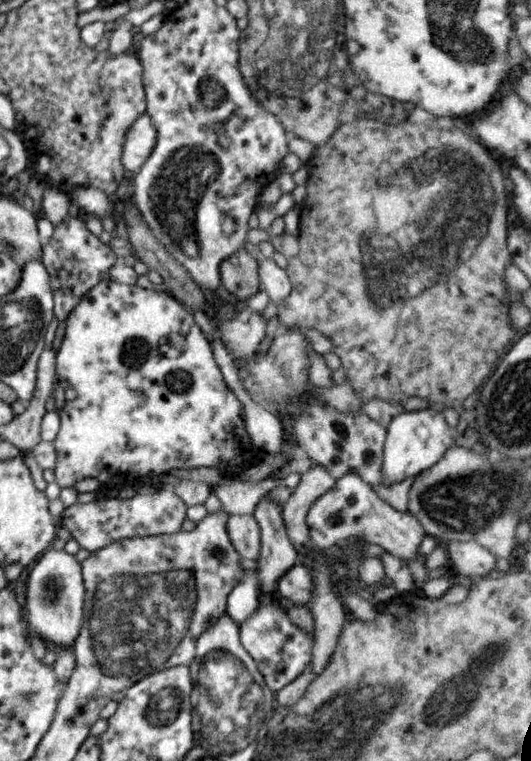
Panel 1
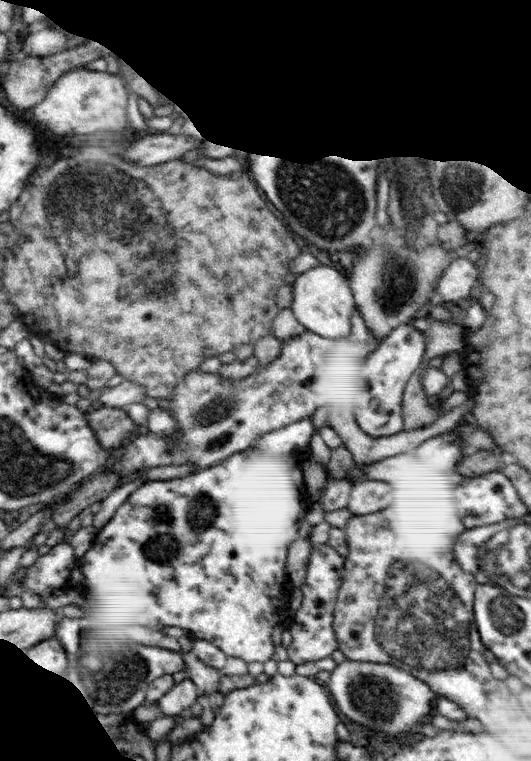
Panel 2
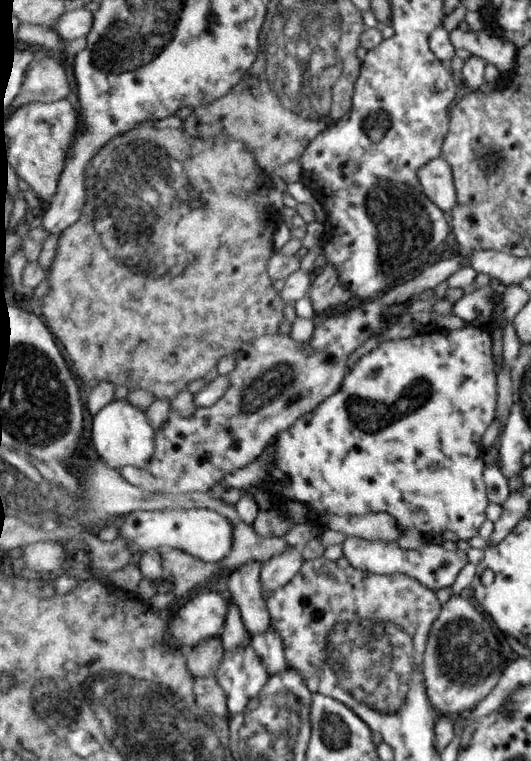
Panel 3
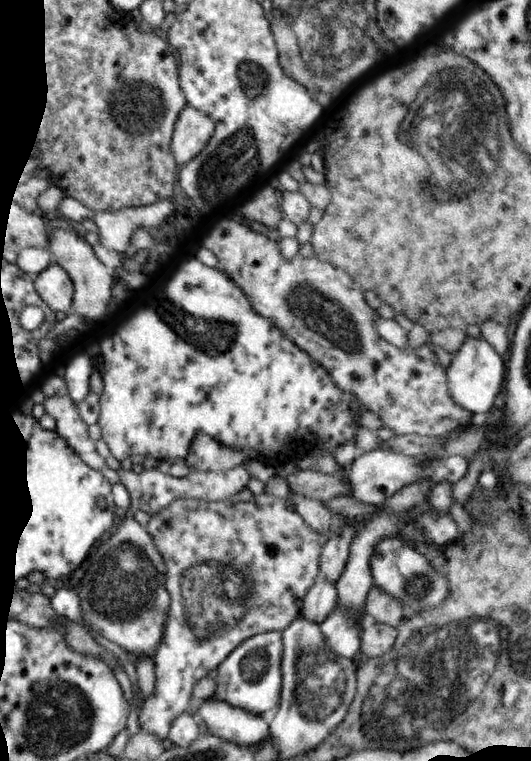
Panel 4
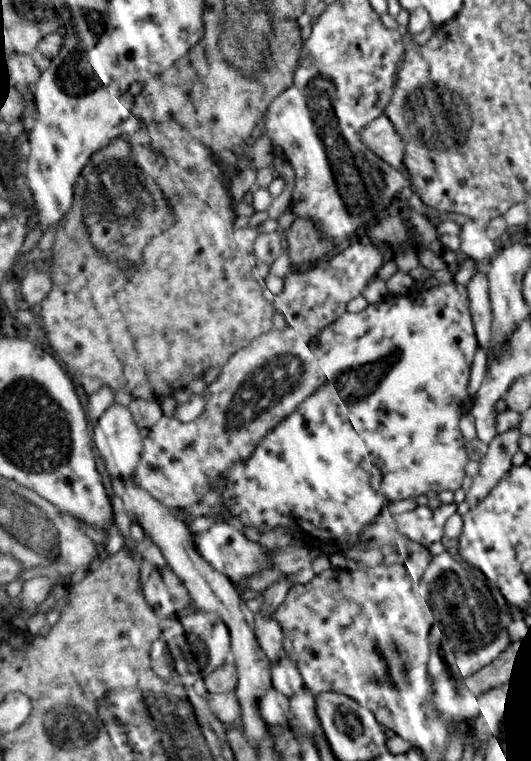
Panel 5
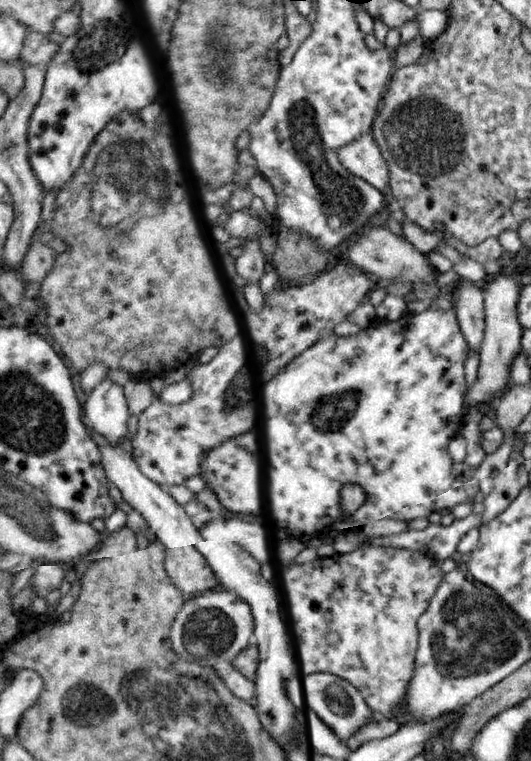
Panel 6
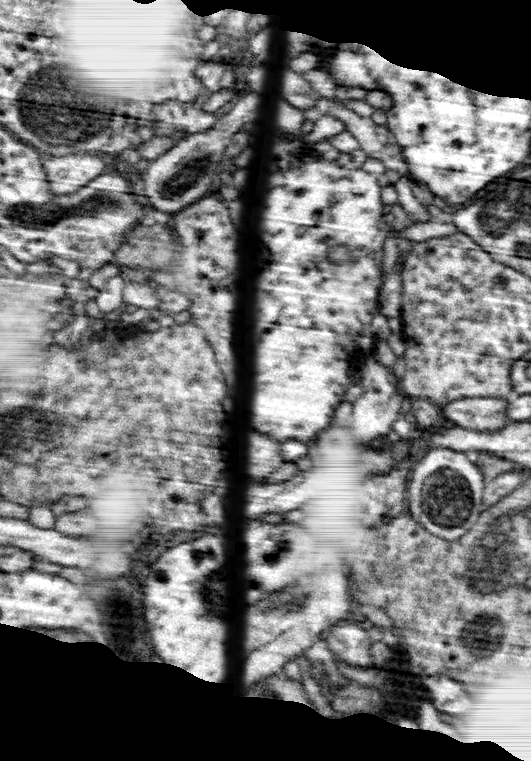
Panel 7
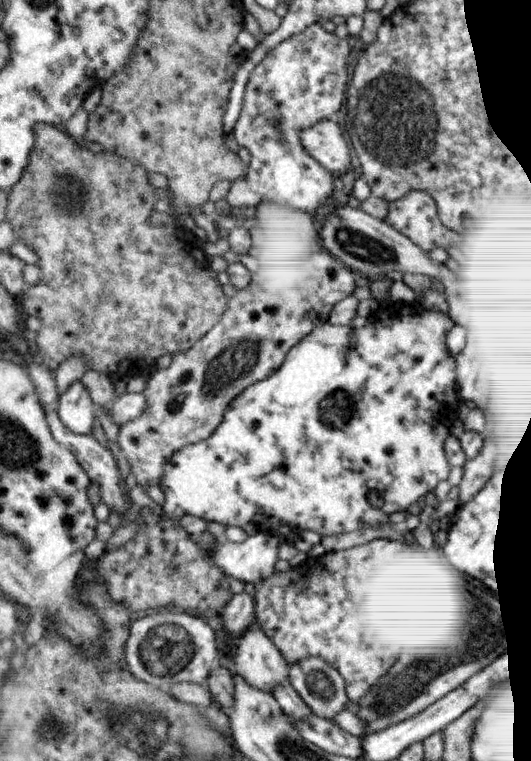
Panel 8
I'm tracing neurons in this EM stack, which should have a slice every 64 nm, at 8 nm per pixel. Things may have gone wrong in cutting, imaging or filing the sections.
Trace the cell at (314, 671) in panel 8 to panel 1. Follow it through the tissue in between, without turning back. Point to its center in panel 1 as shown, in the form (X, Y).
(151, 728)

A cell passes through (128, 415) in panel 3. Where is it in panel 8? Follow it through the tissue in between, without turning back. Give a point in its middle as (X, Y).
(77, 406)

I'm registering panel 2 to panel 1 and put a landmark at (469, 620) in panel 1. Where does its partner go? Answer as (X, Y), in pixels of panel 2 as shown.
(512, 303)

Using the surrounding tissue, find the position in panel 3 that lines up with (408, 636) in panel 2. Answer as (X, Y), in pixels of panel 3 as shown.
(394, 656)

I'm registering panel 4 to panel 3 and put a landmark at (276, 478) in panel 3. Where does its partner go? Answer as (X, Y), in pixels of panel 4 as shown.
(315, 410)

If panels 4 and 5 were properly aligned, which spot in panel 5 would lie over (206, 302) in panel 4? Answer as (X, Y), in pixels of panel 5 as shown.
(352, 349)

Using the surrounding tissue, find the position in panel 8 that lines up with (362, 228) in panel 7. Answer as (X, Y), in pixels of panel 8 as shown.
(394, 489)

